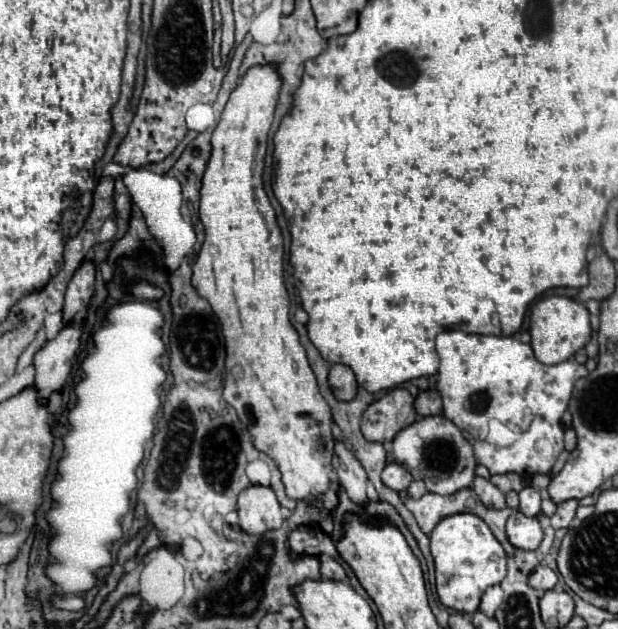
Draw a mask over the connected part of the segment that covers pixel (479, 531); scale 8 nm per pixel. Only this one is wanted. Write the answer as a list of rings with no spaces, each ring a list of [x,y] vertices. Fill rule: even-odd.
[[[458,513],[444,517],[430,533],[430,549],[436,563],[436,589],[444,607],[474,613],[482,593],[506,577],[506,553],[490,527],[476,515]]]

